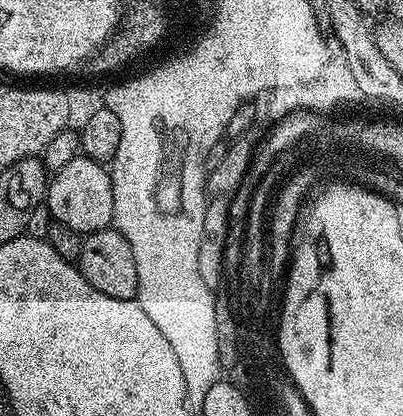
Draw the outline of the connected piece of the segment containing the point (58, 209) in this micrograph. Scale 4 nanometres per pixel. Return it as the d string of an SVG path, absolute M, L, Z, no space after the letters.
M74 157L49 178L44 204L50 209L53 220L64 223L64 227L72 227L72 231L77 233L85 235L111 228L114 219L114 196L110 169L101 161L93 161L91 157Z

